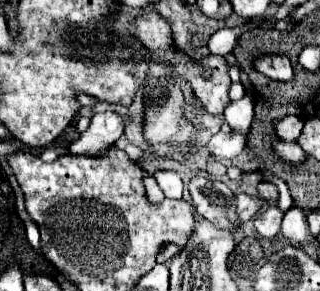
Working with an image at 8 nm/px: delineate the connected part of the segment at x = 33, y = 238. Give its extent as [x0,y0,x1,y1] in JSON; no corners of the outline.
[26,221,44,257]

